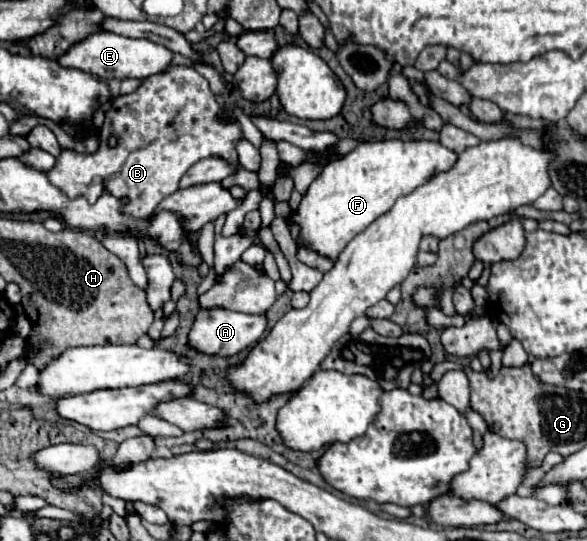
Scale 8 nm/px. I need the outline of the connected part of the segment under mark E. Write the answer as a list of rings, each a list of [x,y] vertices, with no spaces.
[[[96,32],[90,34],[86,40],[74,44],[64,56],[58,58],[58,62],[66,68],[78,68],[78,70],[88,70],[88,74],[96,74],[96,78],[108,78],[108,80],[124,80],[124,78],[138,78],[144,80],[152,74],[160,74],[170,68],[172,64],[172,52],[156,42],[150,40],[136,40],[136,38],[126,38],[114,32]]]

